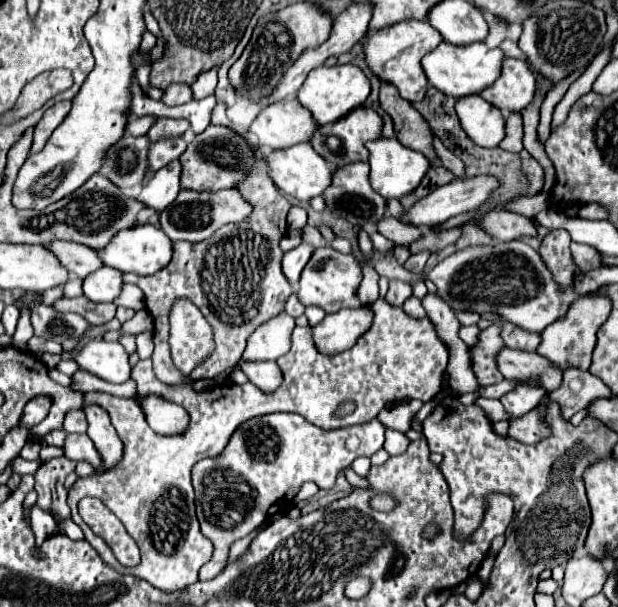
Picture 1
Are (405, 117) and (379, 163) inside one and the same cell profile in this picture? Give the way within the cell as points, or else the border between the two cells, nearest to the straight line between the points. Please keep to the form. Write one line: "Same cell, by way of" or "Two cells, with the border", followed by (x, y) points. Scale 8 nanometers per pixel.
Two cells, with the border (395, 137), (398, 140), (400, 140), (400, 142), (404, 144), (404, 146), (417, 150), (418, 152), (423, 152), (430, 159), (430, 162), (432, 164)

